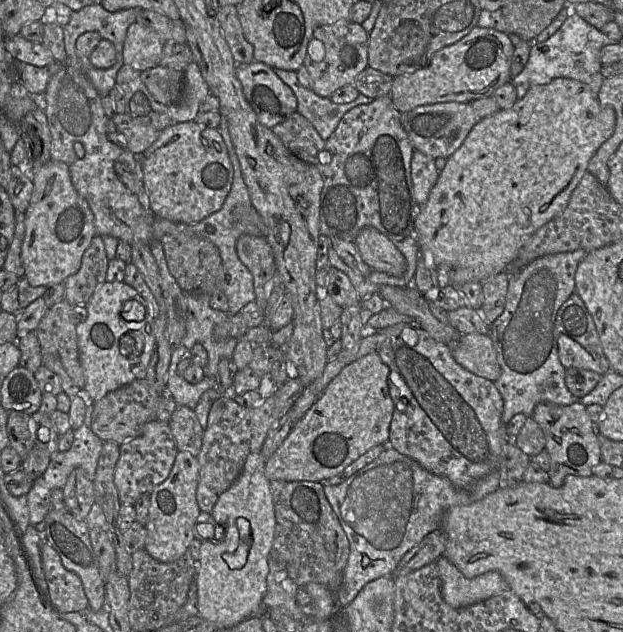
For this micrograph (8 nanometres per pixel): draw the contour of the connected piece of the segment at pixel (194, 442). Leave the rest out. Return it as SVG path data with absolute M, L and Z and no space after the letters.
M177 406L169 421L171 432L179 451L186 451L197 457L201 451L204 430L194 409Z

